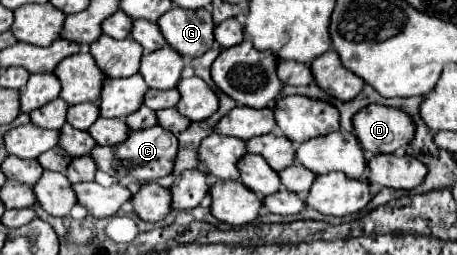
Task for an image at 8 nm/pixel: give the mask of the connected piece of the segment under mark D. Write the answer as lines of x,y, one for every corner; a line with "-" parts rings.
367,105
353,117
355,135
365,153
393,153
411,143
415,123
409,113
385,105

